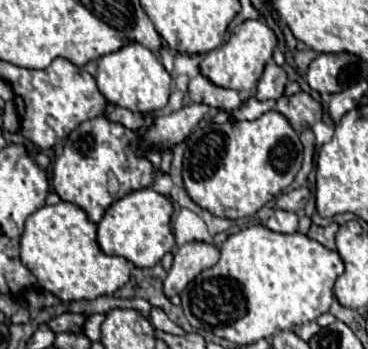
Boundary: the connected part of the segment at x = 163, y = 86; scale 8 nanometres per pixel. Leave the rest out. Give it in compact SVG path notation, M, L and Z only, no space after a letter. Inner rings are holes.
M128 44L118 52L106 54L98 60L98 76L96 76L98 90L110 104L128 108L134 114L148 114L162 110L168 104L170 82L172 78L164 70L160 60L142 44Z

